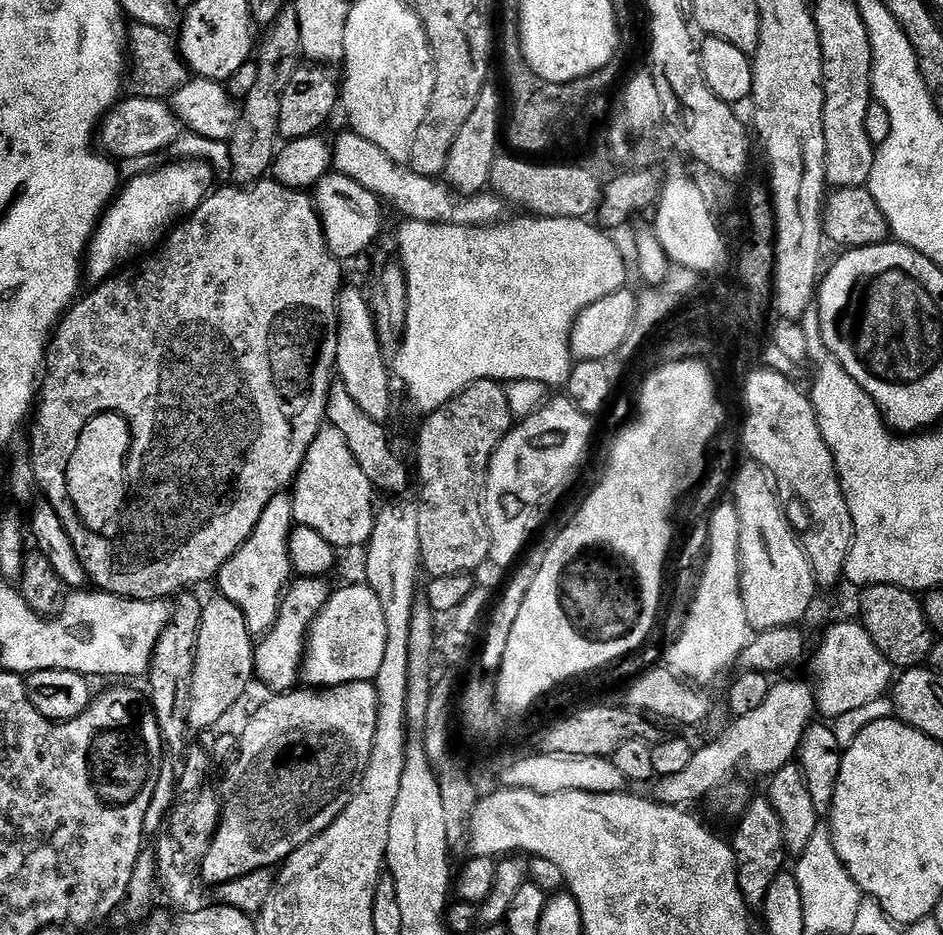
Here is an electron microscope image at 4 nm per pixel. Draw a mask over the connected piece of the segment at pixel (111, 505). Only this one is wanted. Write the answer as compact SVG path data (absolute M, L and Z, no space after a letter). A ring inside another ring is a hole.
M103 412L82 430L66 470L68 497L74 510L90 531L103 533L120 516L124 499L130 496L130 469L128 451L132 445L132 432L128 429L128 419L116 412Z

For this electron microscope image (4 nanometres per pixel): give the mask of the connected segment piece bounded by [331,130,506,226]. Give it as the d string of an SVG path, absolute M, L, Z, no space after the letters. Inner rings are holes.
M344 130L344 133L337 140L331 141L331 145L332 168L346 178L354 178L354 182L358 182L358 186L366 186L366 190L370 190L375 196L379 196L381 201L384 201L387 205L388 203L393 204L401 212L401 217L418 222L430 222L431 224L475 224L477 226L483 226L489 222L500 222L505 219L505 201L491 191L485 190L477 193L476 196L459 195L453 192L443 179L423 176L412 171L411 167L394 163L390 156L386 154L386 150L382 150L382 146L374 146L374 142L366 142L366 138L362 138L356 132Z

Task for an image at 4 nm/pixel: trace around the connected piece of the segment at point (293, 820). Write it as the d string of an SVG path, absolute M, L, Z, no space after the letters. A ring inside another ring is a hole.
M363 680L362 682L328 686L323 690L300 691L281 692L268 698L272 700L266 701L249 718L248 725L244 728L244 733L239 733L238 751L235 753L234 759L227 769L229 772L224 776L224 785L219 785L218 788L221 803L220 826L216 832L216 836L212 840L209 852L198 865L198 872L204 875L202 880L206 885L217 886L226 884L251 872L257 872L260 869L271 869L271 864L276 864L275 866L283 865L288 856L294 854L294 850L298 850L306 842L310 842L315 836L327 830L334 822L334 818L338 818L338 814L342 814L344 807L352 800L353 792L360 787L360 779L366 770L366 762L370 762L370 750L374 750L374 734L378 726L378 694L376 693L375 683Z

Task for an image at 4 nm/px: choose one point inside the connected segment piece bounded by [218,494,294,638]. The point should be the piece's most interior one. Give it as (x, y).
(255, 580)

